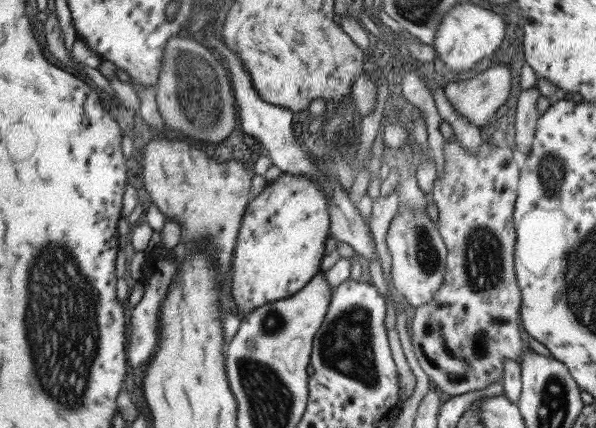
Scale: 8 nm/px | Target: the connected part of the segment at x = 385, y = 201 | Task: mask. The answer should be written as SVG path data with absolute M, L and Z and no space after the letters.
M396 191L390 193L387 197L379 196L371 207L371 220L368 224L368 230L372 234L372 241L377 252L377 260L380 264L383 277L387 284L391 286L391 294L395 296L394 288L391 284L389 270L391 270L391 257L385 246L385 234L387 228L397 211Z

